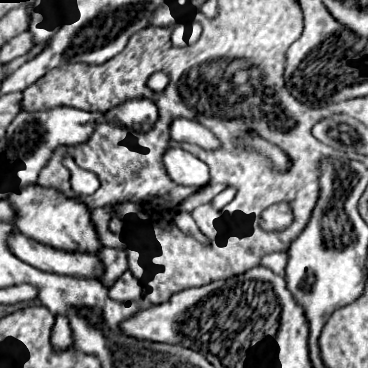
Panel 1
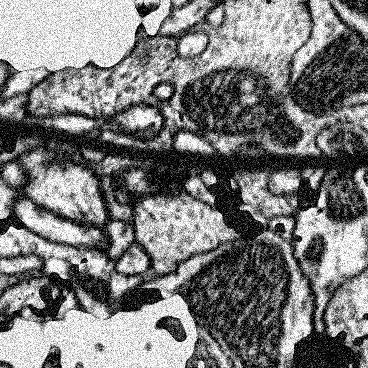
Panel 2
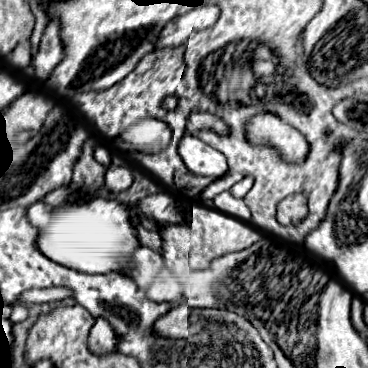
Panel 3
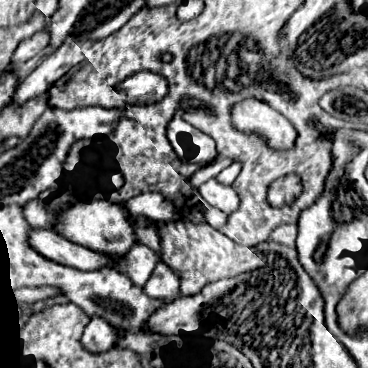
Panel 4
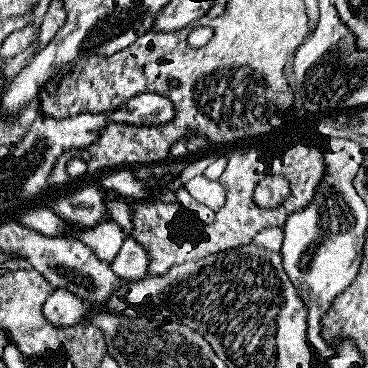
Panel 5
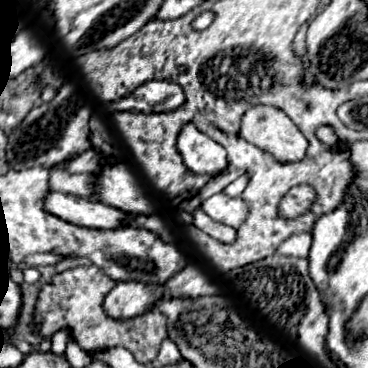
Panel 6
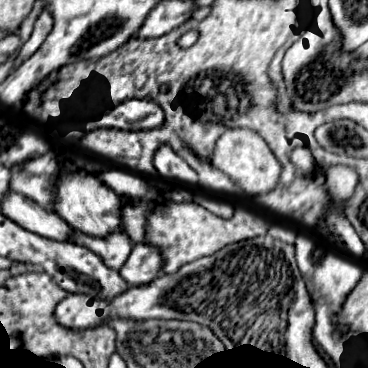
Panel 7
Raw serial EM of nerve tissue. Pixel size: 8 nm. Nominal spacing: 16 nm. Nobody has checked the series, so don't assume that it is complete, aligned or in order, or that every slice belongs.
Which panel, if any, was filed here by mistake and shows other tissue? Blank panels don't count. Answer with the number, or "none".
none

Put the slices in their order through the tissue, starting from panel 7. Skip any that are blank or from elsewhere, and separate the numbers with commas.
7, 6, 5, 4, 3, 2, 1

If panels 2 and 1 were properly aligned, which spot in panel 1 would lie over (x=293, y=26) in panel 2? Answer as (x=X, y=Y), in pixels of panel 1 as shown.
(x=285, y=22)

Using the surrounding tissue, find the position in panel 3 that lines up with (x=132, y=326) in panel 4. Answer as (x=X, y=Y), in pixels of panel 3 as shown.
(x=136, y=331)

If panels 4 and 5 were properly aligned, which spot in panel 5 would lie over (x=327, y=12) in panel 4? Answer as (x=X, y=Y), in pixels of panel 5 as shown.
(x=335, y=44)

